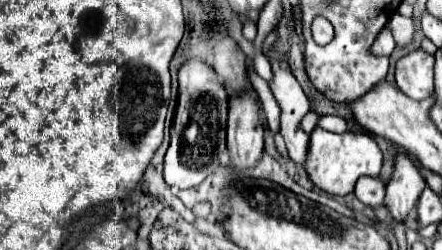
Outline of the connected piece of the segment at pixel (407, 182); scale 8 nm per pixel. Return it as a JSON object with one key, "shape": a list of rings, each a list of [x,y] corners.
{"shape":[[[398,154],[396,170],[390,182],[386,184],[386,198],[384,198],[384,206],[388,208],[392,220],[404,222],[408,214],[414,210],[420,198],[420,192],[424,188],[426,188],[426,182],[416,170],[416,166],[404,154]]]}

